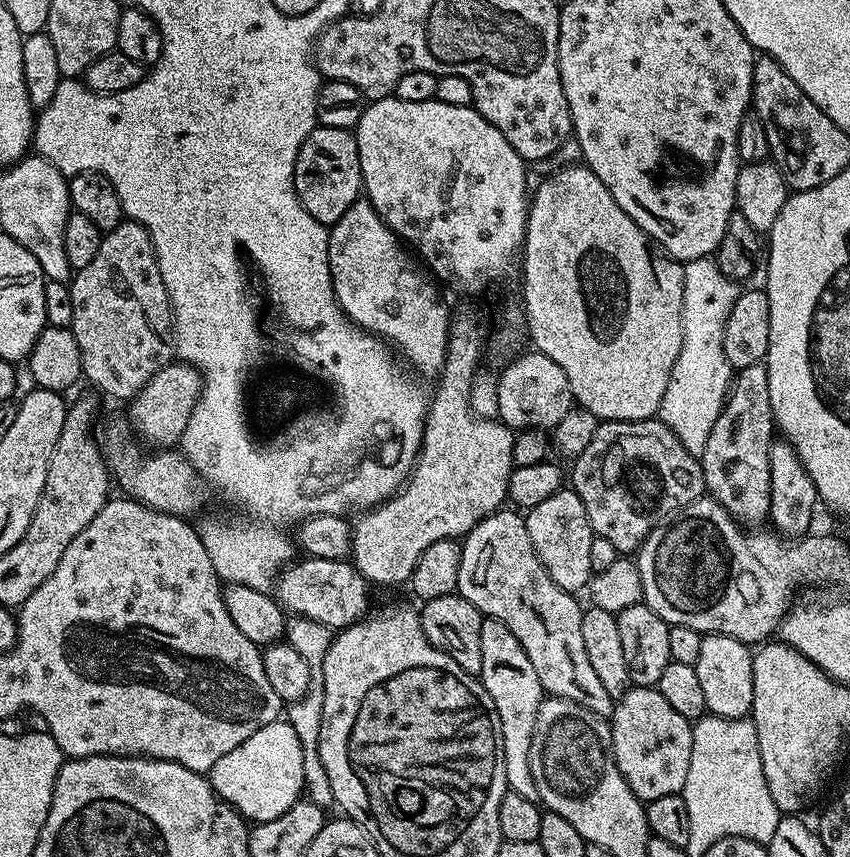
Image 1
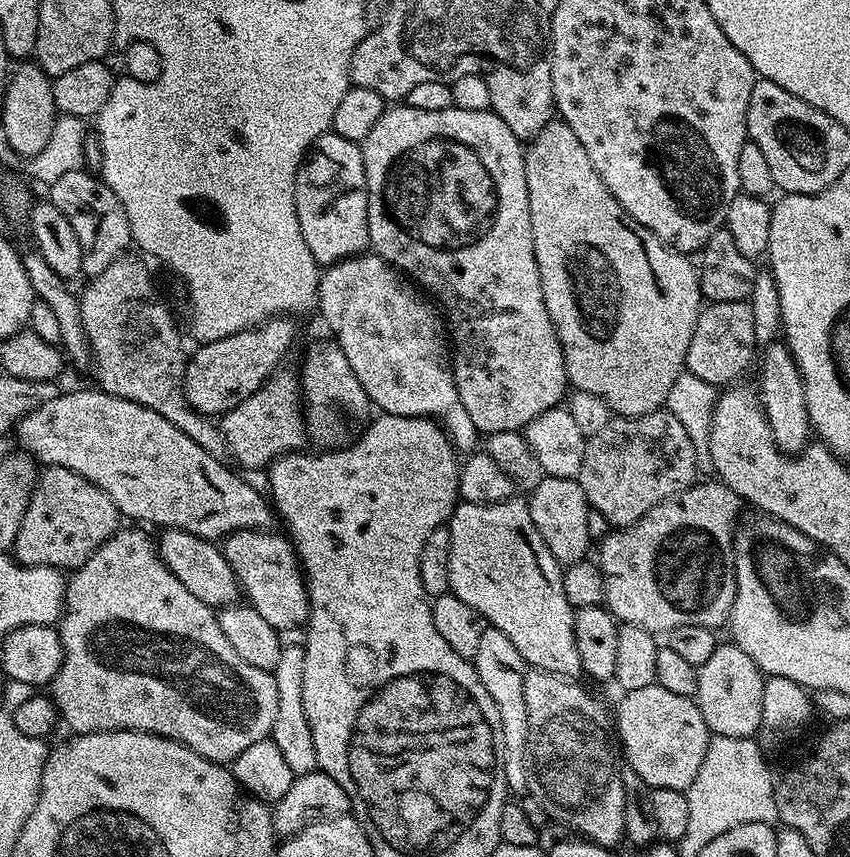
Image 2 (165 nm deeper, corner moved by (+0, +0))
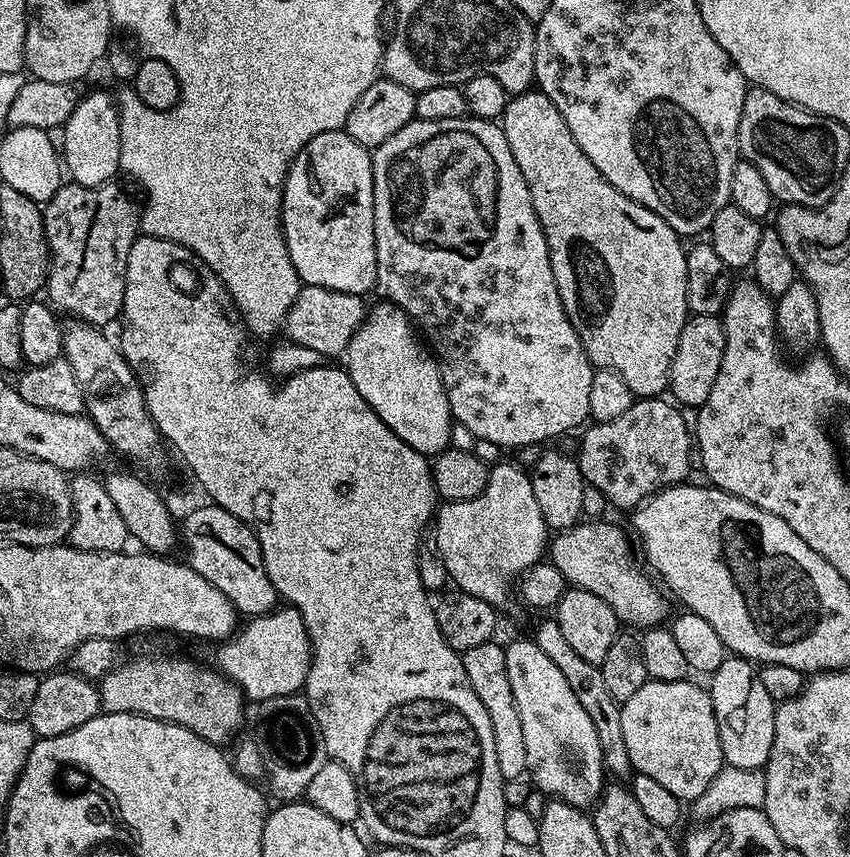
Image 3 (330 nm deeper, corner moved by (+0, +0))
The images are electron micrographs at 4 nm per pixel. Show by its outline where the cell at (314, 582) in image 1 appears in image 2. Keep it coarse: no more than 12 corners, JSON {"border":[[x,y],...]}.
{"border":[[243,528],[222,551],[247,603],[281,634],[307,625],[287,535]]}

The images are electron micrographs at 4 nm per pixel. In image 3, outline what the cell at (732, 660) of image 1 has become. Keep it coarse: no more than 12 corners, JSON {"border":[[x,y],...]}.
{"border":[[732,654],[711,672],[725,765],[763,769],[777,702],[757,665]]}

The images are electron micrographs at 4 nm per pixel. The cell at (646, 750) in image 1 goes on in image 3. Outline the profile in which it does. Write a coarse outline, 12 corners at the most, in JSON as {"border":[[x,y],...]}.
{"border":[[707,687],[620,704],[633,769],[695,802],[725,767]]}

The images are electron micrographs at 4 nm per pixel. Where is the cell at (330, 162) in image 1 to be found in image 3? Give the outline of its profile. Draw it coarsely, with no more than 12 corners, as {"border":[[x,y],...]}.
{"border":[[302,146],[280,221],[301,285],[376,288],[372,152]]}

